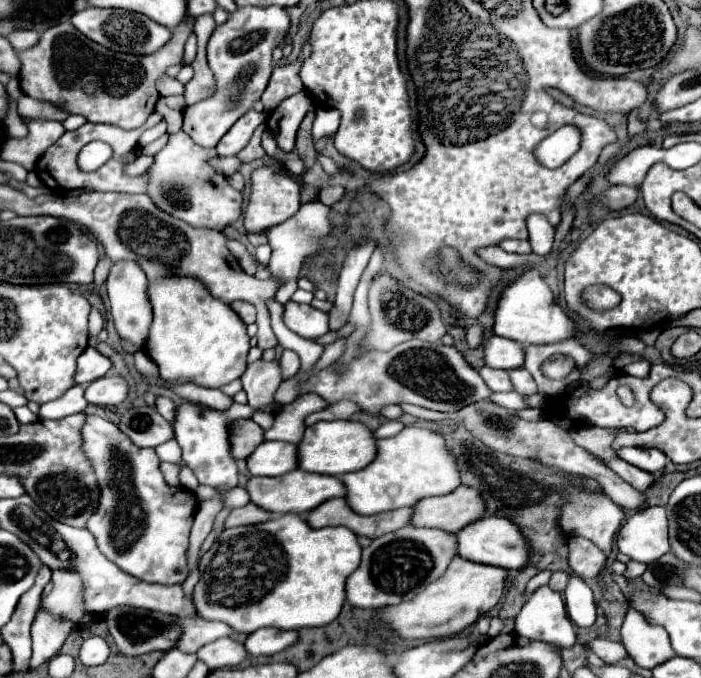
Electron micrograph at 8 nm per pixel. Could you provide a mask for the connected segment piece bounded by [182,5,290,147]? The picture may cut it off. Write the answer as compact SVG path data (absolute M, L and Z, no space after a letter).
M270 5L270 7L244 7L230 15L230 19L224 25L218 25L208 41L208 65L218 81L216 93L184 111L184 127L182 131L192 137L194 143L200 147L216 147L216 143L228 133L228 129L248 111L252 109L252 103L260 99L262 91L268 85L268 79L272 75L274 63L272 63L272 51L284 41L286 33L290 29L290 15L284 7Z

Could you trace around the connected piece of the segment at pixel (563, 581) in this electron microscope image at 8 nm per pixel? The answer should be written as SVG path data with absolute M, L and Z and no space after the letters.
M556 571L556 573L552 573L552 579L550 579L548 585L550 585L552 591L564 593L564 589L566 589L566 585L568 585L568 579L570 579L568 573L564 573L564 571Z

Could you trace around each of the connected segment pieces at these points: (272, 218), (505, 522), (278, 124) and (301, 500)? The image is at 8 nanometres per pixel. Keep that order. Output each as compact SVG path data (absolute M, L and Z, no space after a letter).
M262 165L252 171L250 199L244 209L244 227L249 233L260 233L292 217L300 205L300 188L296 181L290 177L282 177L278 171L274 171L268 165Z
M484 517L476 523L470 523L458 533L458 555L464 555L466 559L472 559L476 563L486 565L498 565L504 569L524 569L530 551L528 551L528 539L520 531L520 527L506 517Z
M300 91L296 95L286 97L268 115L266 127L272 131L280 151L284 151L284 153L294 151L294 137L296 137L298 125L304 119L304 115L312 109L314 109L314 103L312 103L312 97L308 95L308 91Z
M302 469L290 471L280 477L252 477L248 481L246 489L250 493L252 503L256 503L258 507L264 507L272 513L308 513L328 499L346 497L346 487L338 477L308 473Z

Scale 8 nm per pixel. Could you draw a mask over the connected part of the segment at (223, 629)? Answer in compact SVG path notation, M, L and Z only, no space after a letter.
M184 619L184 639L180 639L178 649L184 653L196 653L204 643L216 641L220 637L232 635L232 627L220 621L206 621L206 619Z

